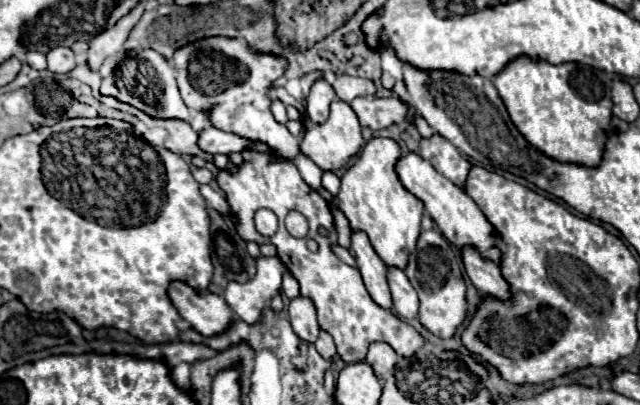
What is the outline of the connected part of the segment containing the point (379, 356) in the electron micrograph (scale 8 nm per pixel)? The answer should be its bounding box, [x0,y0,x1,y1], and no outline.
[365,342,397,376]

